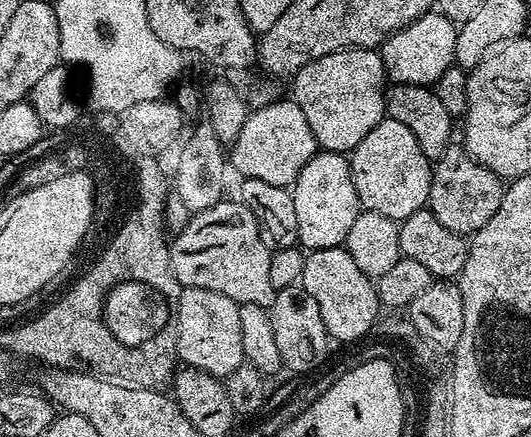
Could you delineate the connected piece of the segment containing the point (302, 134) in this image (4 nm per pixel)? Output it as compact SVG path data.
M284 99L248 112L241 135L237 135L229 147L229 165L239 172L240 178L261 179L264 183L291 187L301 175L301 167L305 167L316 152L315 136L309 131L305 111L301 111L295 100Z

